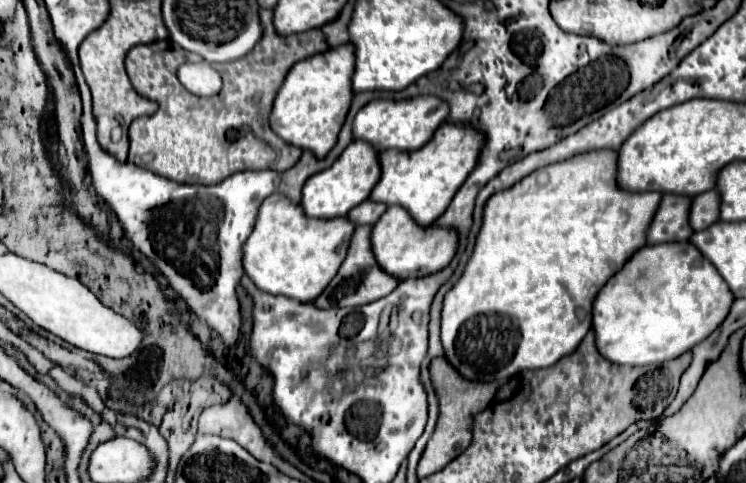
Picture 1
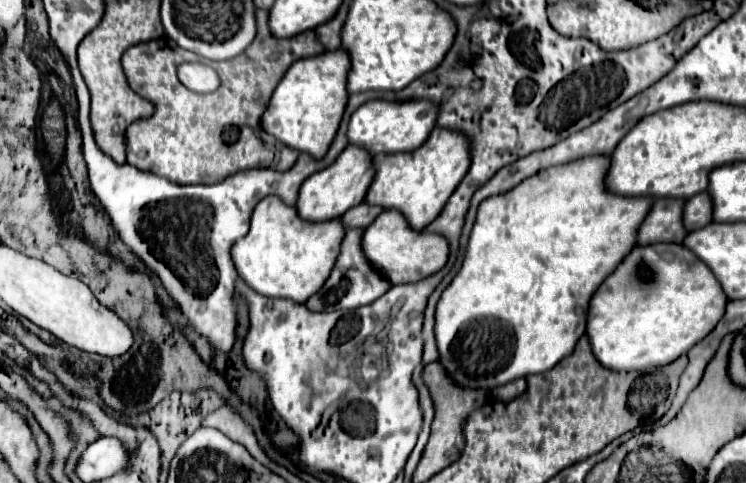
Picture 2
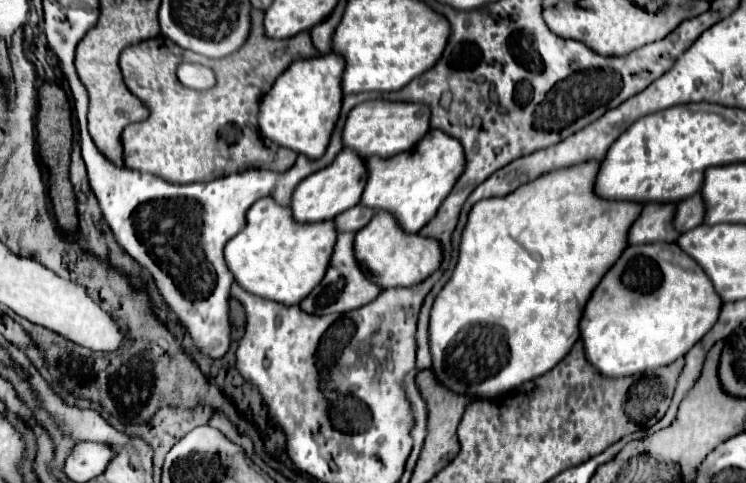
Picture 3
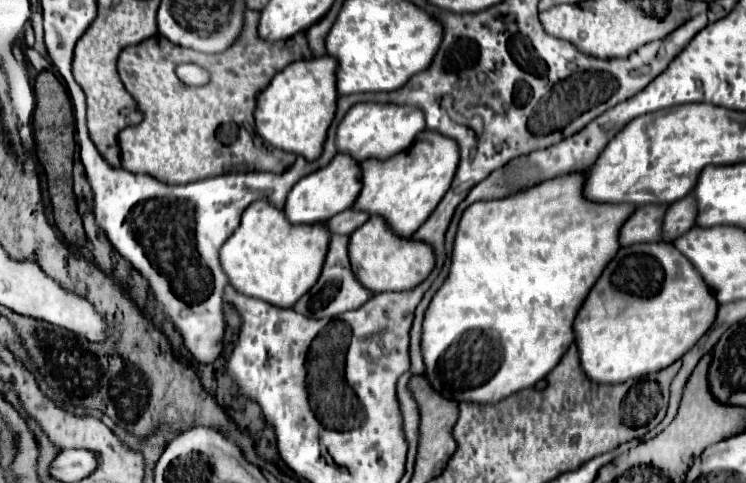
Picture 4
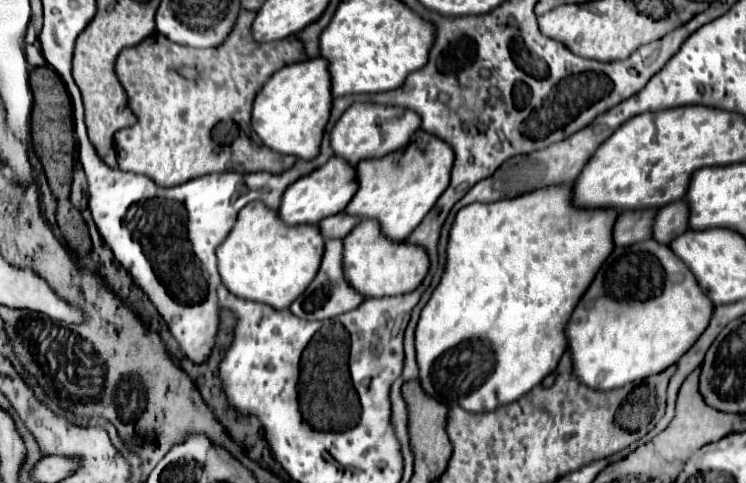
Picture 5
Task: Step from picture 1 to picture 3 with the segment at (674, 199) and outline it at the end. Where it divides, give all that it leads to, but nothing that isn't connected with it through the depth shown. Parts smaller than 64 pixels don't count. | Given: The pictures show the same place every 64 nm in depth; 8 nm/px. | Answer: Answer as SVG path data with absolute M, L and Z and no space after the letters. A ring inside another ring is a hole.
M676 202L646 204L640 218L630 228L630 244L676 242L680 232L672 232L672 212L676 212Z

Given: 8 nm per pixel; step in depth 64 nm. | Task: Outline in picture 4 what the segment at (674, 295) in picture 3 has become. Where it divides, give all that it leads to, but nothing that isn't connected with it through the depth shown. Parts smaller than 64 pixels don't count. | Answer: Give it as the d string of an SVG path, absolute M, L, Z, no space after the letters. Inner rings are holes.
M646 242L620 248L616 258L606 266L586 302L582 304L576 320L574 334L580 350L580 360L586 376L600 384L618 384L630 378L662 370L680 360L698 340L708 332L716 318L718 302L708 292L708 284L690 260L684 260L670 242Z

